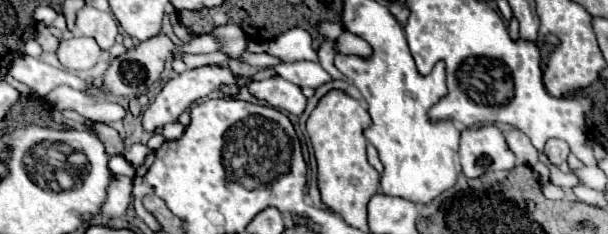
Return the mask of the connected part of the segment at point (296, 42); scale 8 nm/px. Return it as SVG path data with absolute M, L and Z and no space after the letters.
M288 30L270 40L267 53L283 58L285 62L317 60L317 52L311 46L311 36L305 30Z

